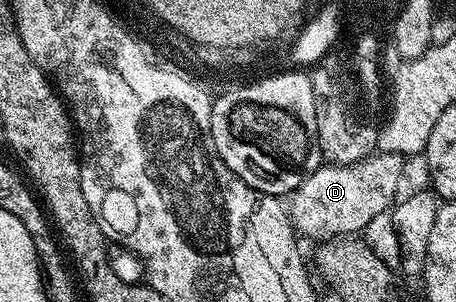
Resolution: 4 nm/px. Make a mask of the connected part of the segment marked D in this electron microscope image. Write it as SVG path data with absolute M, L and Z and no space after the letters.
M376 151L362 161L352 162L350 165L321 164L320 168L288 197L286 206L293 230L301 238L316 239L315 242L318 243L363 232L376 215L387 212L393 206L404 162L405 158L400 154Z

